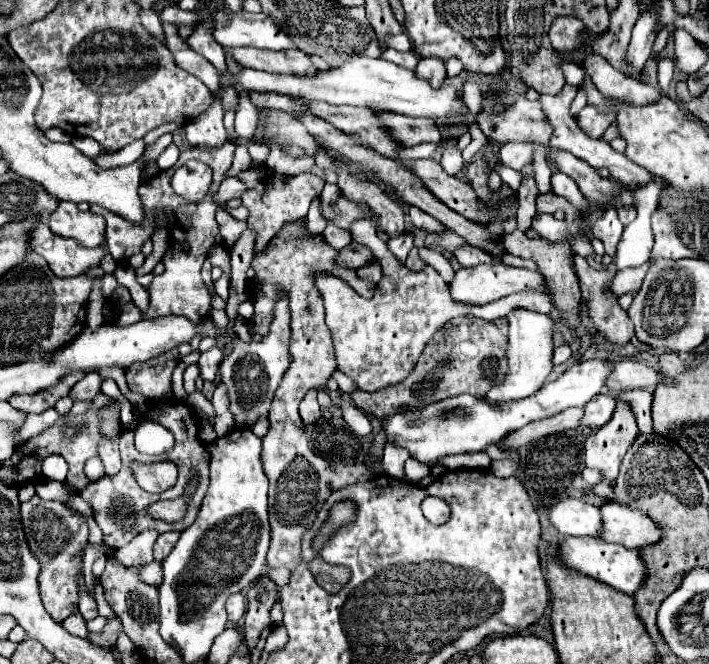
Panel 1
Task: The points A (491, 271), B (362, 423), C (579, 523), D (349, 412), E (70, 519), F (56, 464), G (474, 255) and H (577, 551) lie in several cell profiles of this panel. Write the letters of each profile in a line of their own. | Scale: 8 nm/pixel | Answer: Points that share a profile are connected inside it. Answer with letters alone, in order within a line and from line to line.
A
B D
C
E
F
G
H

